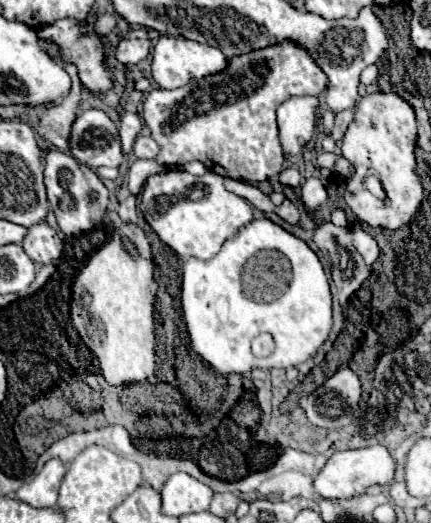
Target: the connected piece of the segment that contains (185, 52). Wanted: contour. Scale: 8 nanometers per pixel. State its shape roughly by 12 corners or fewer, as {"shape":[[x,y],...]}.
{"shape":[[162,36],[154,44],[152,78],[160,88],[226,68],[208,44]]}

